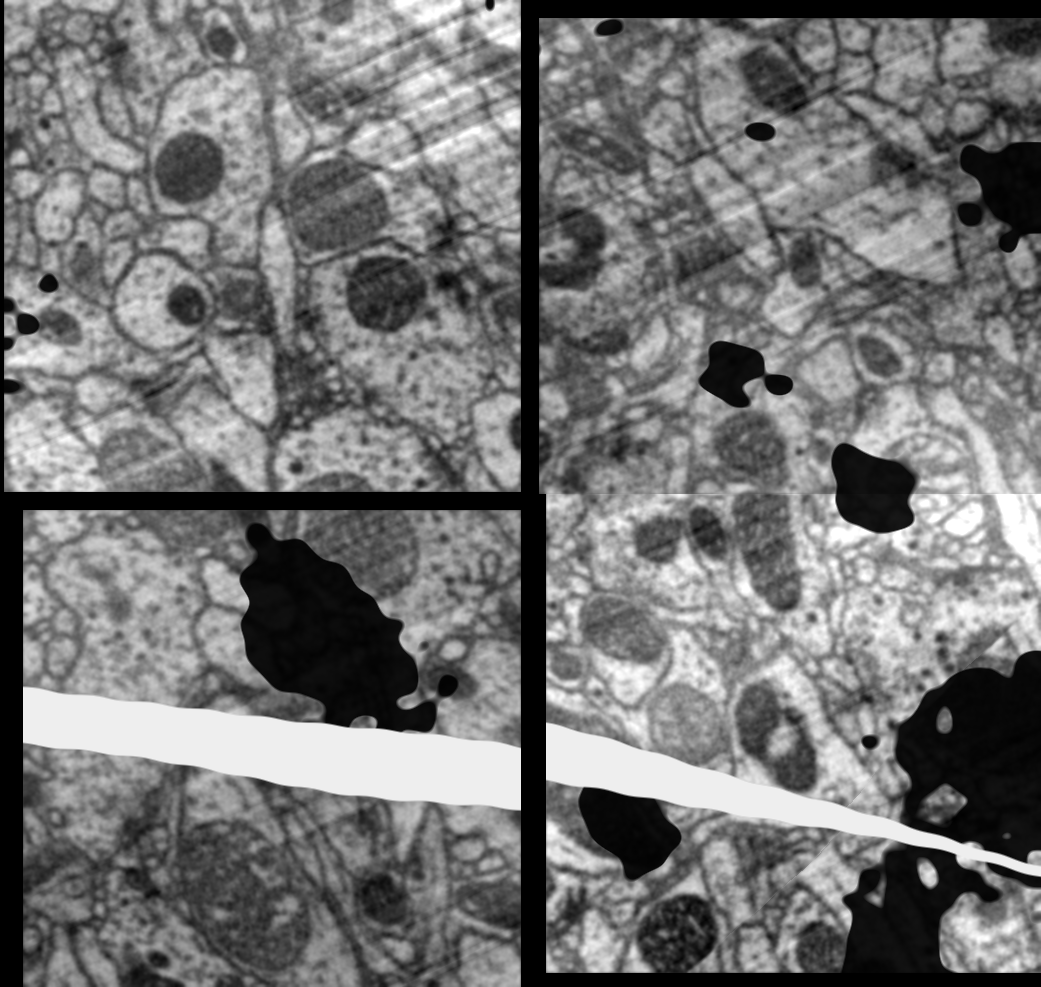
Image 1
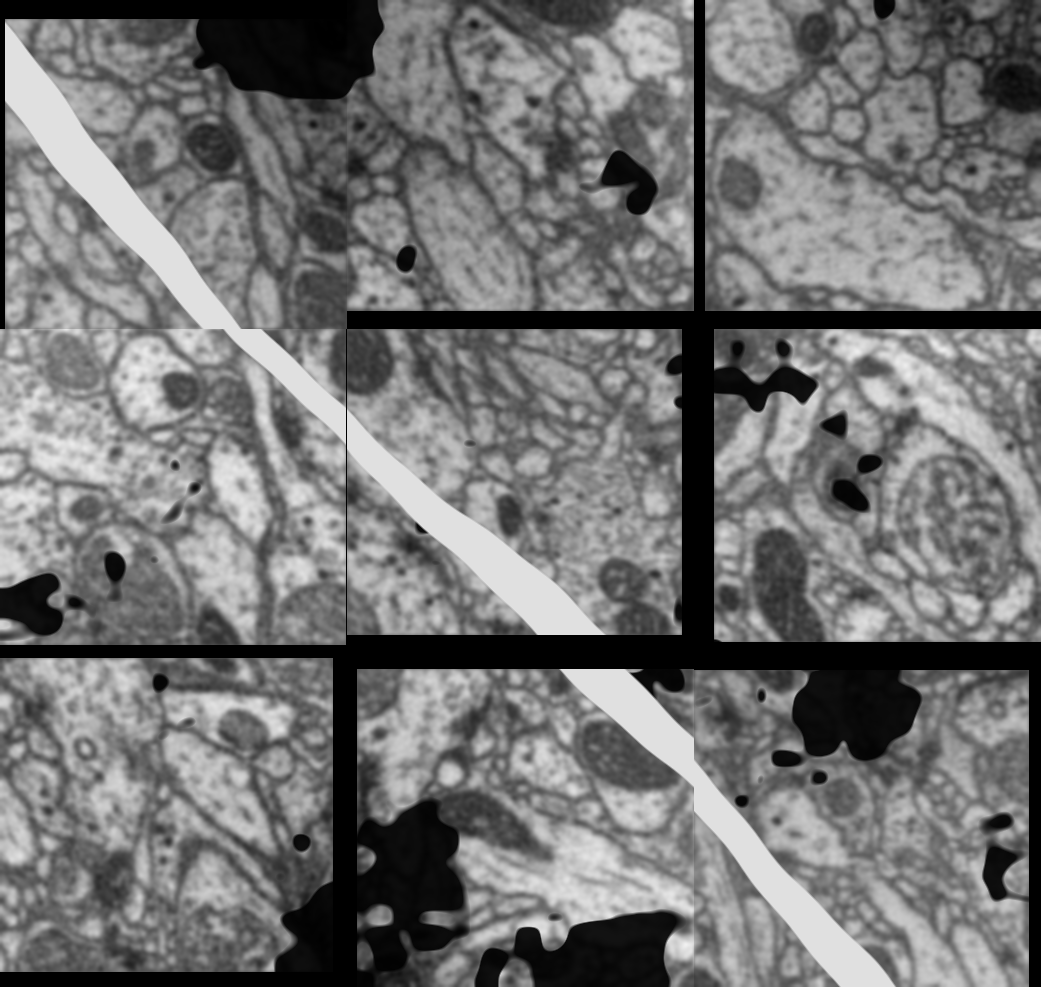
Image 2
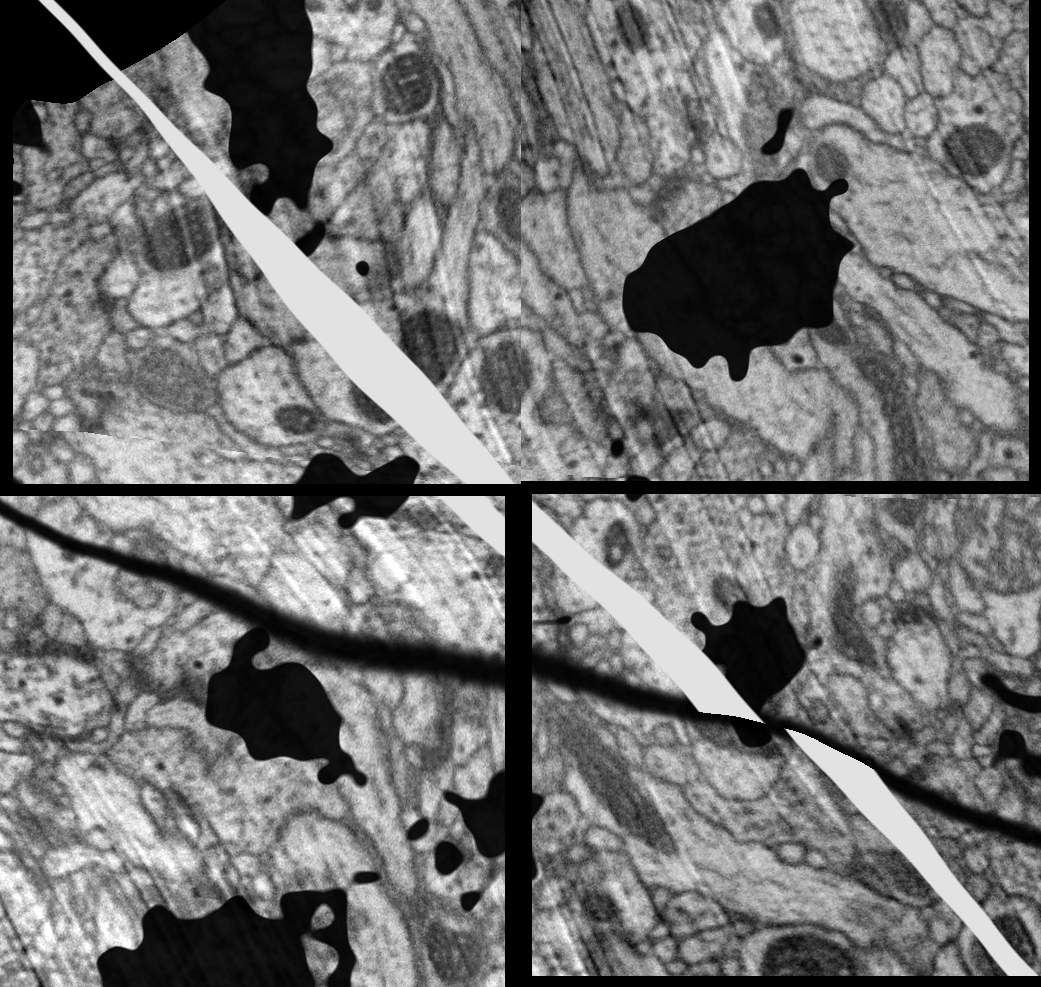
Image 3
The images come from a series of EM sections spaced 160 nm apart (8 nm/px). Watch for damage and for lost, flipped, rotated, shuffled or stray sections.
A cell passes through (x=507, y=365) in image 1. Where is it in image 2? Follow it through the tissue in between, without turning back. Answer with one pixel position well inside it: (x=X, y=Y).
(x=496, y=465)

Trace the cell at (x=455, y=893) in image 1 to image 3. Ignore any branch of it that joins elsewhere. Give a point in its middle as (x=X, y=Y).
(x=603, y=895)

